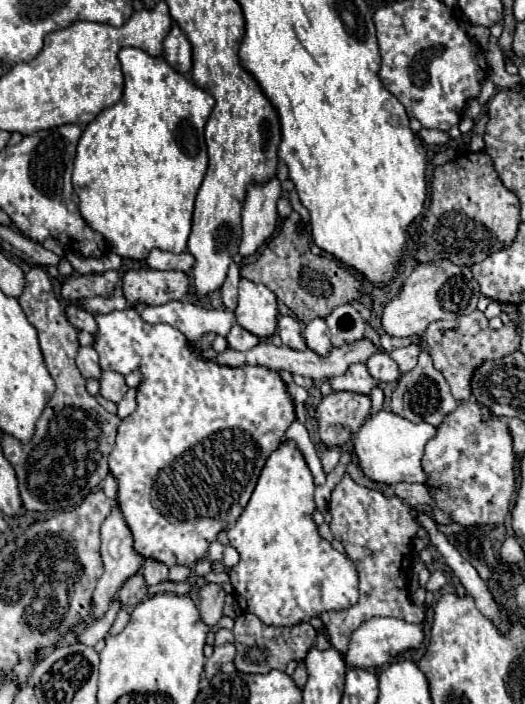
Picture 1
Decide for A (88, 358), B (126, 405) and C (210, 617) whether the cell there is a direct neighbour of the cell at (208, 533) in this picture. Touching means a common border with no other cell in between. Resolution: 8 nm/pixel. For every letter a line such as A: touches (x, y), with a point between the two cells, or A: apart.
A: touches (98, 357)
B: touches (135, 407)
C: apart

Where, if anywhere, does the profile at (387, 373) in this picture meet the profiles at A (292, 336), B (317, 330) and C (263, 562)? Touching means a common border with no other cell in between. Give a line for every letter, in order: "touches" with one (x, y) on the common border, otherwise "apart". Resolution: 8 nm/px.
A: apart
B: apart
C: apart

